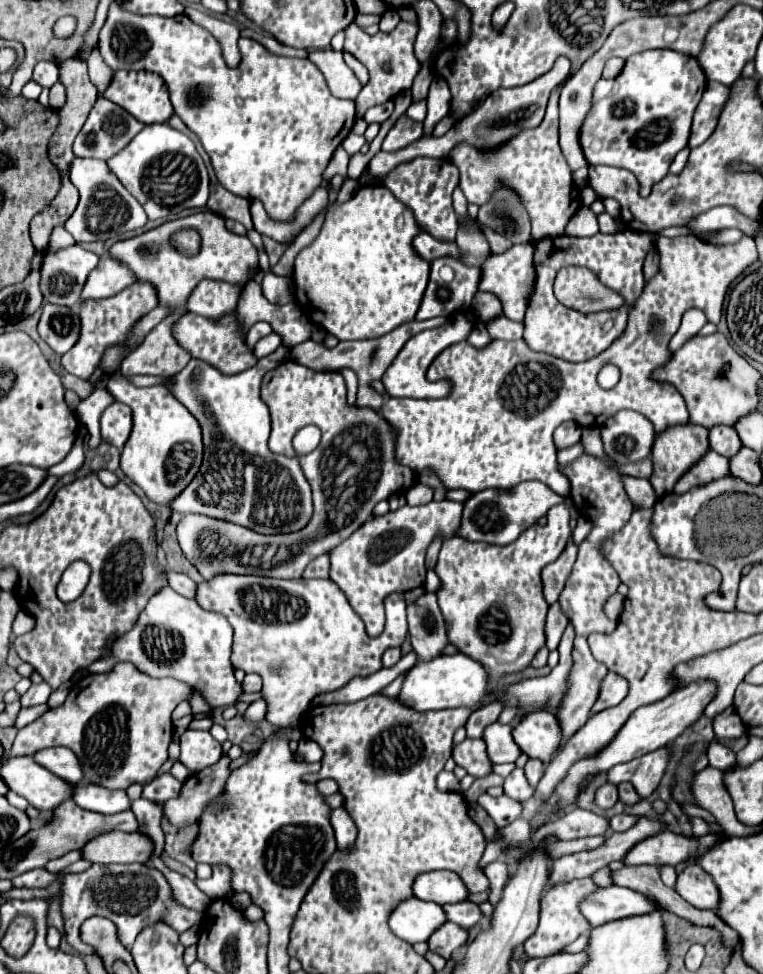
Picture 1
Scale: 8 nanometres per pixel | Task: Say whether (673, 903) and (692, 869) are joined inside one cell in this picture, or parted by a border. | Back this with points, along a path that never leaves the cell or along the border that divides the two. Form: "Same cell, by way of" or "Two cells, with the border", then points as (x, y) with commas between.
Two cells, with the border (674, 889), (684, 900), (687, 900), (693, 907), (699, 909), (714, 910)

